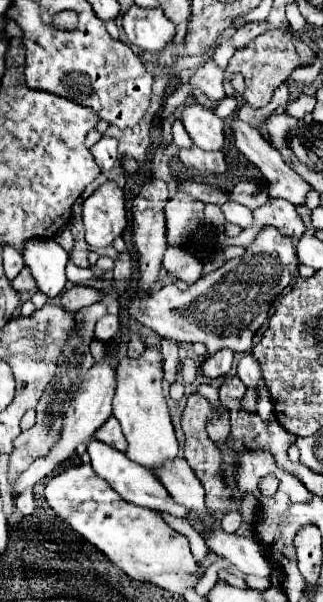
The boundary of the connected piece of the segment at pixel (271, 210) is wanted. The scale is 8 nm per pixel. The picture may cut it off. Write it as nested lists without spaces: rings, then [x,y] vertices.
[[[271,198],[271,200],[267,200],[267,204],[263,204],[261,208],[255,210],[253,224],[247,230],[243,230],[239,236],[230,238],[225,233],[217,234],[217,246],[220,248],[231,245],[249,246],[253,242],[253,238],[257,236],[257,232],[265,226],[275,226],[281,234],[291,236],[295,240],[301,238],[305,232],[303,220],[295,212],[295,206],[283,198]]]

